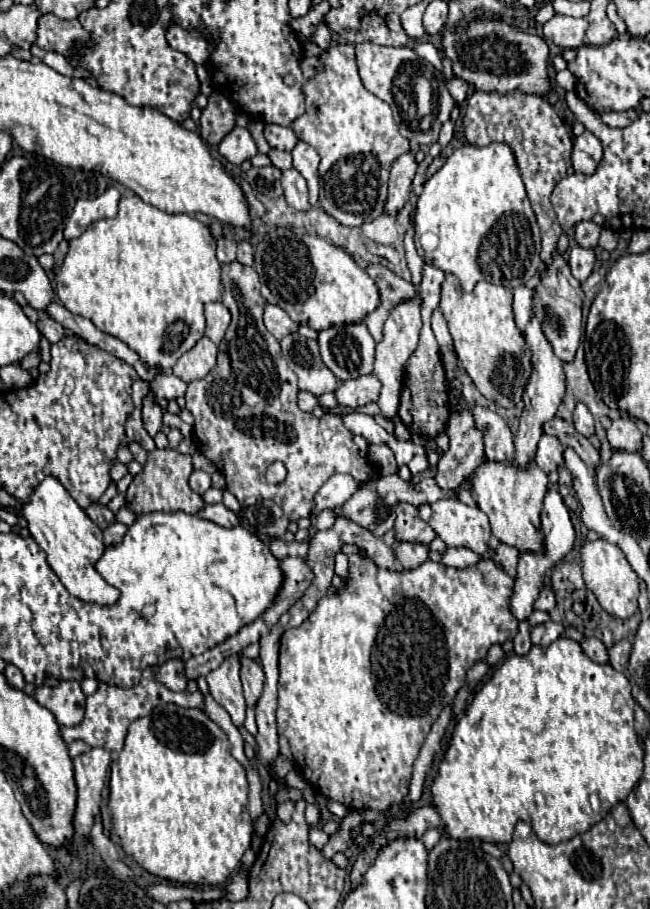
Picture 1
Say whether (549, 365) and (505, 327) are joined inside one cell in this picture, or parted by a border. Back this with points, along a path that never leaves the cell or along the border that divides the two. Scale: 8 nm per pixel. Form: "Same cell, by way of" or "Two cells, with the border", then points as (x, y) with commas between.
Two cells, with the border (513, 290), (515, 322), (532, 350), (533, 371), (523, 394), (523, 401)

